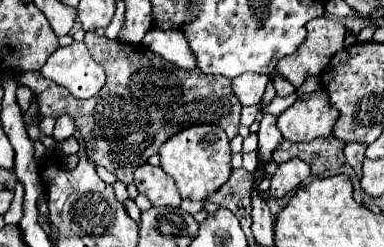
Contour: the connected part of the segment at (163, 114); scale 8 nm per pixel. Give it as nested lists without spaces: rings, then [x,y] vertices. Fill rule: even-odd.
[[[86,32],[84,44],[106,72],[106,84],[96,96],[78,100],[62,86],[42,78],[40,72],[24,74],[16,80],[38,96],[42,116],[72,116],[86,140],[88,158],[94,164],[104,166],[120,182],[132,184],[136,166],[146,164],[146,160],[154,156],[168,138],[190,126],[216,124],[228,134],[228,138],[238,136],[242,106],[230,90],[230,78],[204,74],[198,68],[192,72],[180,70],[140,44],[126,44],[106,36],[100,38],[94,32]]]

